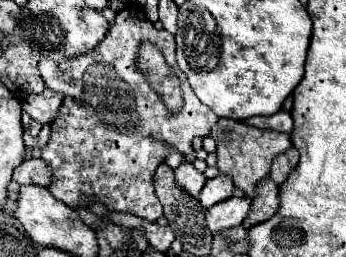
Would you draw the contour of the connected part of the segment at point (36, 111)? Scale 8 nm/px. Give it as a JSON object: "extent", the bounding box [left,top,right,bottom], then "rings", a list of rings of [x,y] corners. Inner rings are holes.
{"extent":[23,89,63,123],"rings":[[[45,89],[43,93],[31,93],[23,99],[23,111],[39,123],[51,123],[59,111],[63,95]]]}

